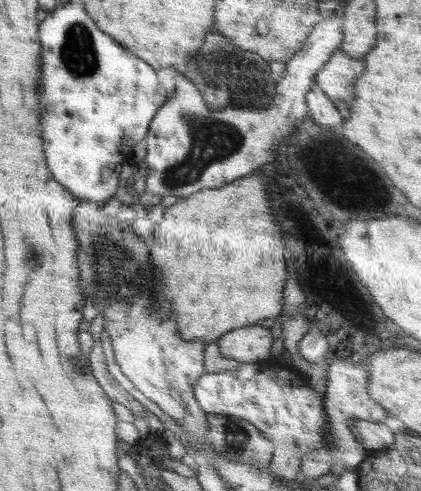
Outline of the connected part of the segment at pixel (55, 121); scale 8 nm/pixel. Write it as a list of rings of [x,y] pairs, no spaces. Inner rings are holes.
[[[70,2],[47,12],[44,22],[40,24],[40,40],[44,46],[42,104],[48,110],[42,118],[46,165],[53,180],[74,197],[94,205],[103,205],[116,194],[122,166],[132,159],[132,148],[148,134],[149,124],[168,94],[158,81],[154,68],[102,32],[90,20],[82,4]]]

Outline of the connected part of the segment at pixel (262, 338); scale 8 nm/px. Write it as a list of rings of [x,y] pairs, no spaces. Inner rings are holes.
[[[260,323],[226,332],[215,343],[220,354],[239,363],[264,363],[272,357],[272,334]]]

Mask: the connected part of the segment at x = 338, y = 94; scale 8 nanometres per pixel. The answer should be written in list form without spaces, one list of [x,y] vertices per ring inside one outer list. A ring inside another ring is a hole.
[[[338,50],[318,69],[315,82],[329,99],[348,102],[352,98],[354,78],[362,72],[362,68],[362,59],[350,58]]]

